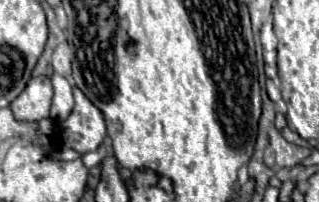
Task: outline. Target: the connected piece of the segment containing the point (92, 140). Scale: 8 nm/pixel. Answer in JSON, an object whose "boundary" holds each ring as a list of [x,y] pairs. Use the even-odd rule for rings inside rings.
{"boundary":[[[74,86],[76,106],[68,120],[62,124],[62,140],[78,154],[96,150],[106,138],[106,124],[102,112],[86,98],[86,94]]]}

